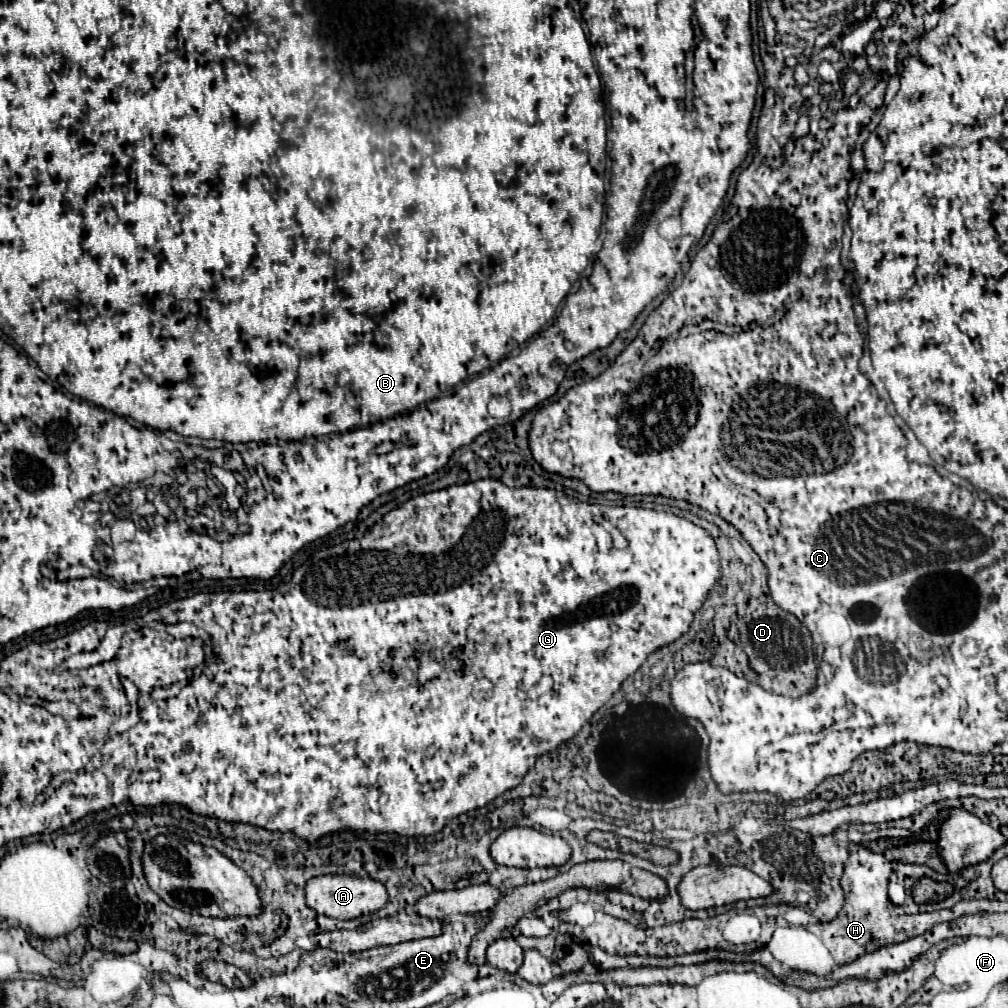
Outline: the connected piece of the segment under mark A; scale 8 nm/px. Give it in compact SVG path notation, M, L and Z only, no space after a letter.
M322 874L314 876L306 882L306 904L316 910L318 914L326 914L332 918L356 918L360 914L368 914L384 906L388 900L386 888L382 882L372 880L372 878L358 878L358 876L346 876L346 874Z

